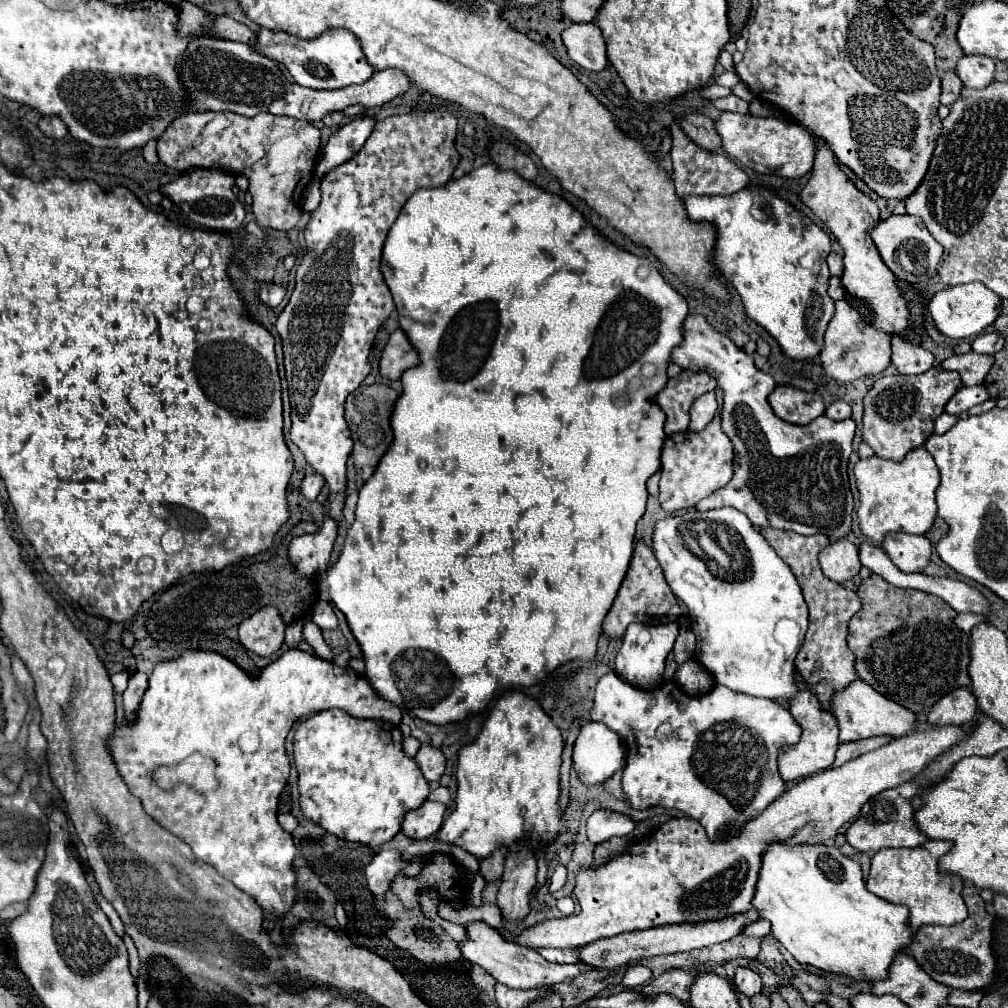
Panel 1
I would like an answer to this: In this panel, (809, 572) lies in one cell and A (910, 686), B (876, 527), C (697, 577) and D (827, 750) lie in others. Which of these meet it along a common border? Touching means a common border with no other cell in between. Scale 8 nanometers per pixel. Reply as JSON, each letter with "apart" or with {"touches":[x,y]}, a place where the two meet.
{"A":{"touches":[847,634]},"B":"apart","C":{"touches":[801,593]},"D":{"touches":[819,702]}}

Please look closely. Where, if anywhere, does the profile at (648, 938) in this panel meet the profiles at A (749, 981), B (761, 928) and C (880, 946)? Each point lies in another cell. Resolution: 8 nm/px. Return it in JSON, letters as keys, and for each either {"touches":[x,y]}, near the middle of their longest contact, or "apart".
{"A":"apart","B":{"touches":[749,924]},"C":{"touches":[758,911]}}

